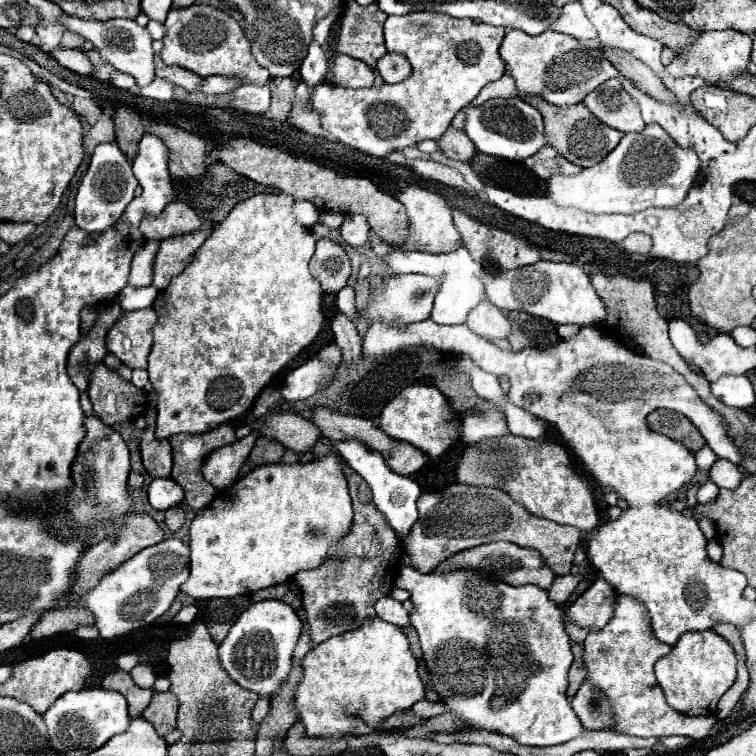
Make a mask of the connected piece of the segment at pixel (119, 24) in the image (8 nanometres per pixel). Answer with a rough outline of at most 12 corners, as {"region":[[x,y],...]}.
{"region":[[136,20],[60,24],[90,40],[104,60],[136,78],[154,80],[152,38]]}

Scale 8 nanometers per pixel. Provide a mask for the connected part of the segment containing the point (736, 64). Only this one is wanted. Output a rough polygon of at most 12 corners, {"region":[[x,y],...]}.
{"region":[[700,32],[666,68],[674,78],[726,82],[746,70],[752,36]]}

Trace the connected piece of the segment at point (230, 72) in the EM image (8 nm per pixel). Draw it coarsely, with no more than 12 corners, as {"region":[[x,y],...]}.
{"region":[[214,6],[172,8],[164,64],[202,78],[270,80],[240,24]]}

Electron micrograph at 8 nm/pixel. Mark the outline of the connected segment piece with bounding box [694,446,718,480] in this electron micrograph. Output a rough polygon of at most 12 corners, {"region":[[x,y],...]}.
{"region":[[708,446],[694,455],[702,480],[706,480],[718,456]]}

